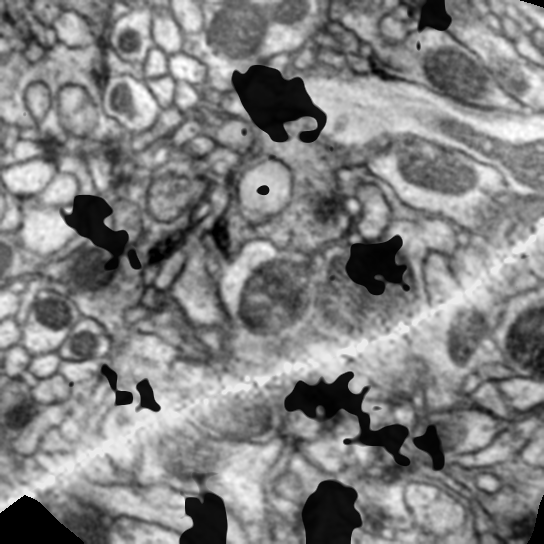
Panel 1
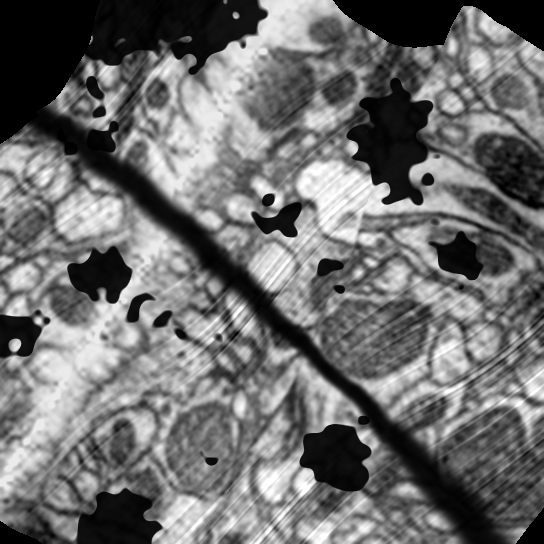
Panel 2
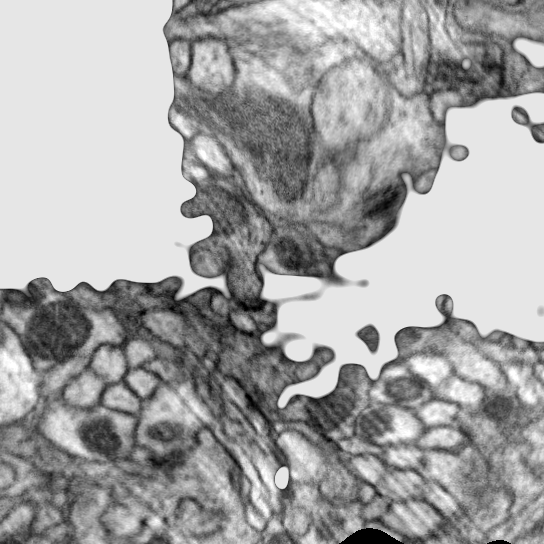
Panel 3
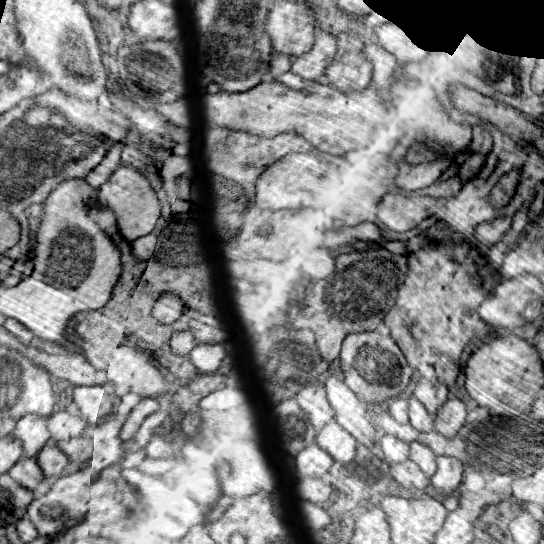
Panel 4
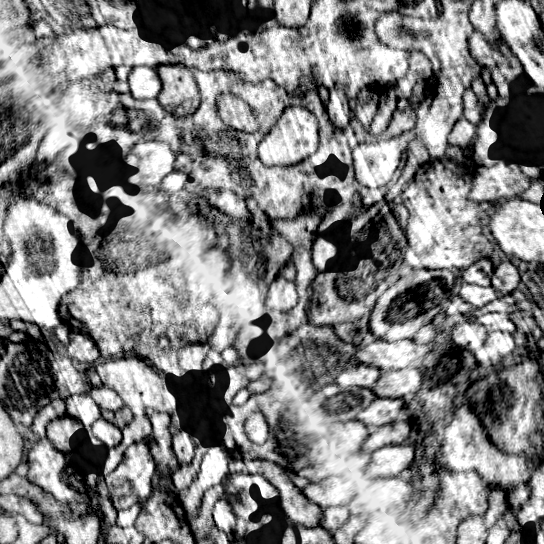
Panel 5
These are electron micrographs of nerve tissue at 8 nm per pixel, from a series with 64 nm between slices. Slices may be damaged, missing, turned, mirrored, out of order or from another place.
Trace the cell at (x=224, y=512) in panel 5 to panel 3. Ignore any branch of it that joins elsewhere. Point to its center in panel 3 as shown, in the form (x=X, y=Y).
(x=269, y=469)

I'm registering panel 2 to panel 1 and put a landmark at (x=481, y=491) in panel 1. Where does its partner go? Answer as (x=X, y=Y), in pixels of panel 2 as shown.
(x=432, y=530)

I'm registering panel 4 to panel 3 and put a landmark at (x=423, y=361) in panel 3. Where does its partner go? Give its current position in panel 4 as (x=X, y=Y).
(x=313, y=397)

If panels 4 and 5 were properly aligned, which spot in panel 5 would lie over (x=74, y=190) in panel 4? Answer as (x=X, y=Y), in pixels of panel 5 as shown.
(x=25, y=167)

